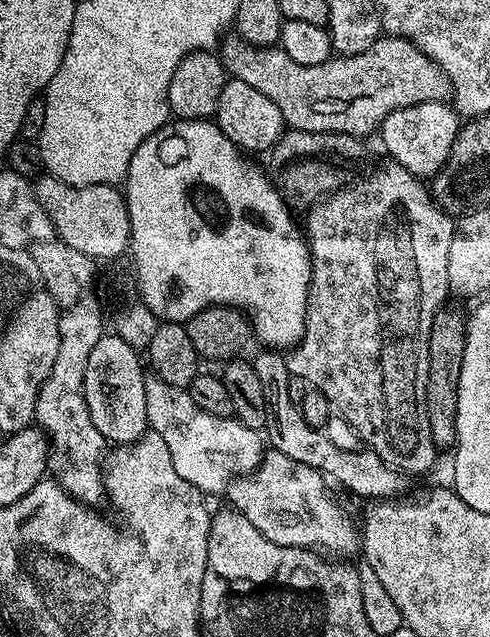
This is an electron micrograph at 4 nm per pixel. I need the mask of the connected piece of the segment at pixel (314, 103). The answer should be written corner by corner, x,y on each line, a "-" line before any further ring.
237,36
230,37
220,46
220,57
227,75
236,80
244,80
244,84
252,84
256,92
264,92
264,96
268,96
268,100
272,100
272,104
280,108
283,123
292,130
347,134
353,138
365,139
366,134
372,133
373,130
375,133
392,112
425,102
446,102
452,94
450,82
442,69
415,46
409,47
410,54
367,52
331,56
324,64
296,64
296,60
292,60
288,52
284,52
278,46
253,46

